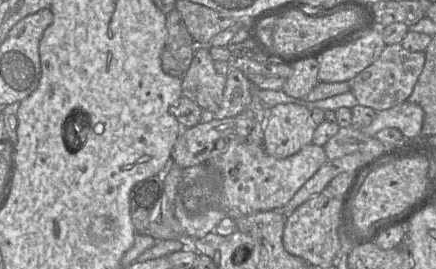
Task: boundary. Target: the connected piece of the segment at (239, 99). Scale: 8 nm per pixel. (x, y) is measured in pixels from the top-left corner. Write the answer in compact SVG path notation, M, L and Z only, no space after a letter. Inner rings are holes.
M230 67L226 76L223 100L216 112L202 110L201 122L234 118L249 106L251 101L251 82L237 68Z

